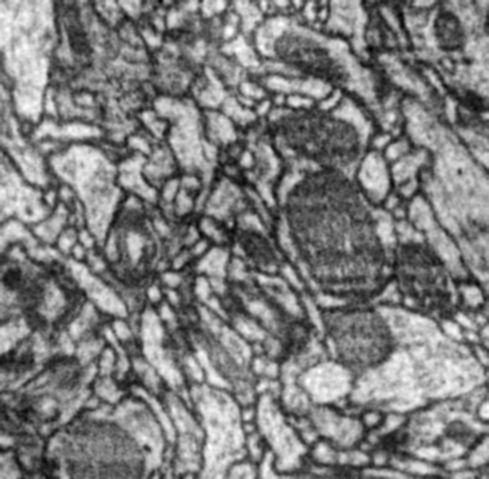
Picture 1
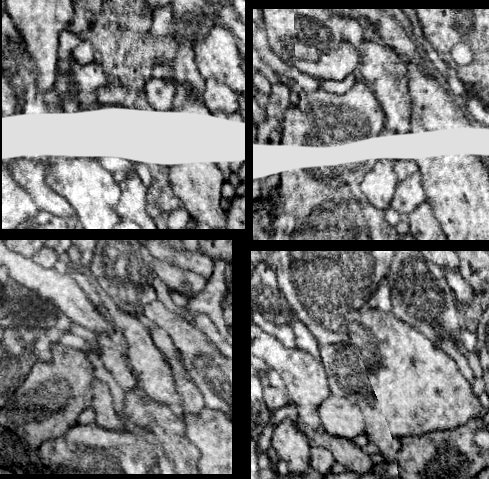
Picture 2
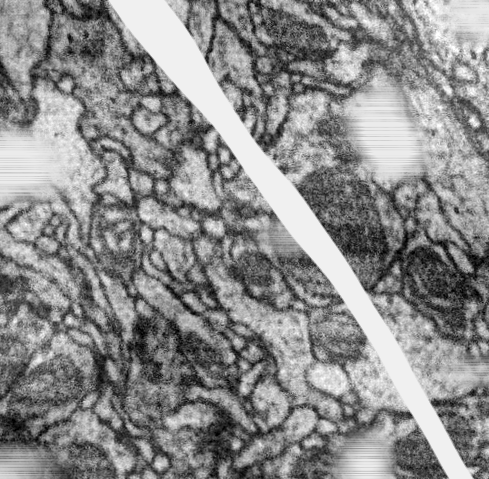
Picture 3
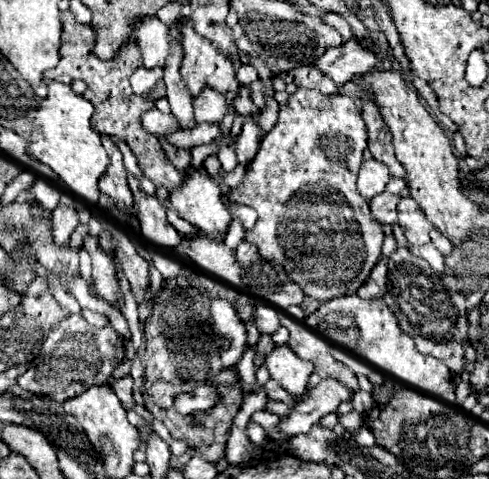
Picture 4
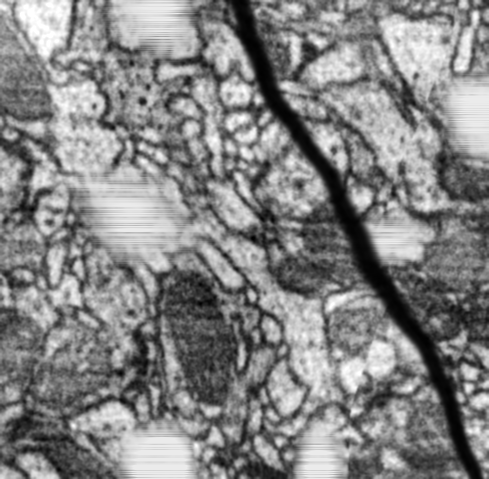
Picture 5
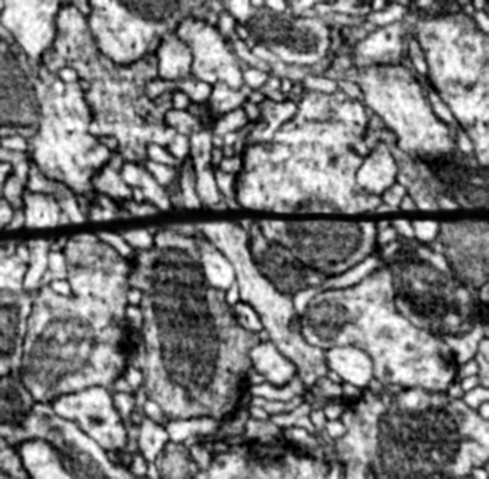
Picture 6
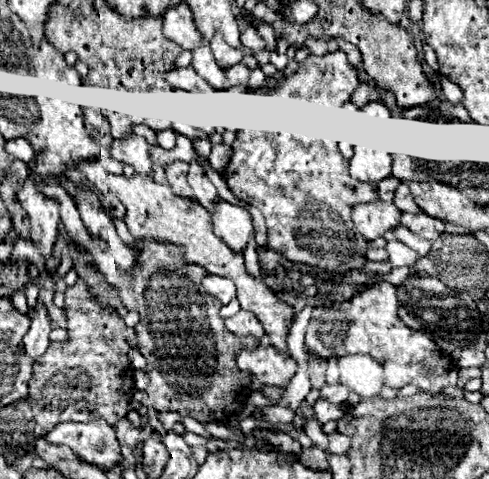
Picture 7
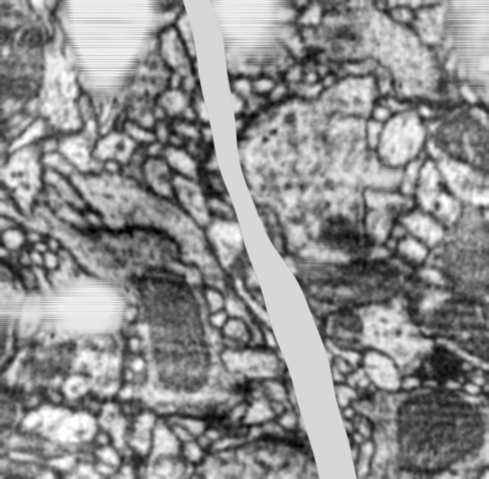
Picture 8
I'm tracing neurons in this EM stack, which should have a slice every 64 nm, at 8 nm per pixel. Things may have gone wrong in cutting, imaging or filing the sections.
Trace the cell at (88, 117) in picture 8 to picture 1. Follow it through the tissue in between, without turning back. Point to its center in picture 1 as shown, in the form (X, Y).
(130, 167)

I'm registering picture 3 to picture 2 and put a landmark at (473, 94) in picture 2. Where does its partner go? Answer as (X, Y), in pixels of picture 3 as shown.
(473, 111)

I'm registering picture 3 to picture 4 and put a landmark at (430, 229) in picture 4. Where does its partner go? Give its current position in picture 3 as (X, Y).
(448, 220)

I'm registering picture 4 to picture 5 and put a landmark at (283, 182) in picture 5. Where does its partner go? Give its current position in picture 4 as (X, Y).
(261, 175)

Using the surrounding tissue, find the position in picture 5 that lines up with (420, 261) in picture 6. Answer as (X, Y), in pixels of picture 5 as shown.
(398, 276)

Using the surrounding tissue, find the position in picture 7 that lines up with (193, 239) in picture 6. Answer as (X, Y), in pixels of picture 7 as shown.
(188, 263)

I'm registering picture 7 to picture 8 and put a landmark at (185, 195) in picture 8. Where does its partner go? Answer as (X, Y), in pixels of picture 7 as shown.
(203, 195)

